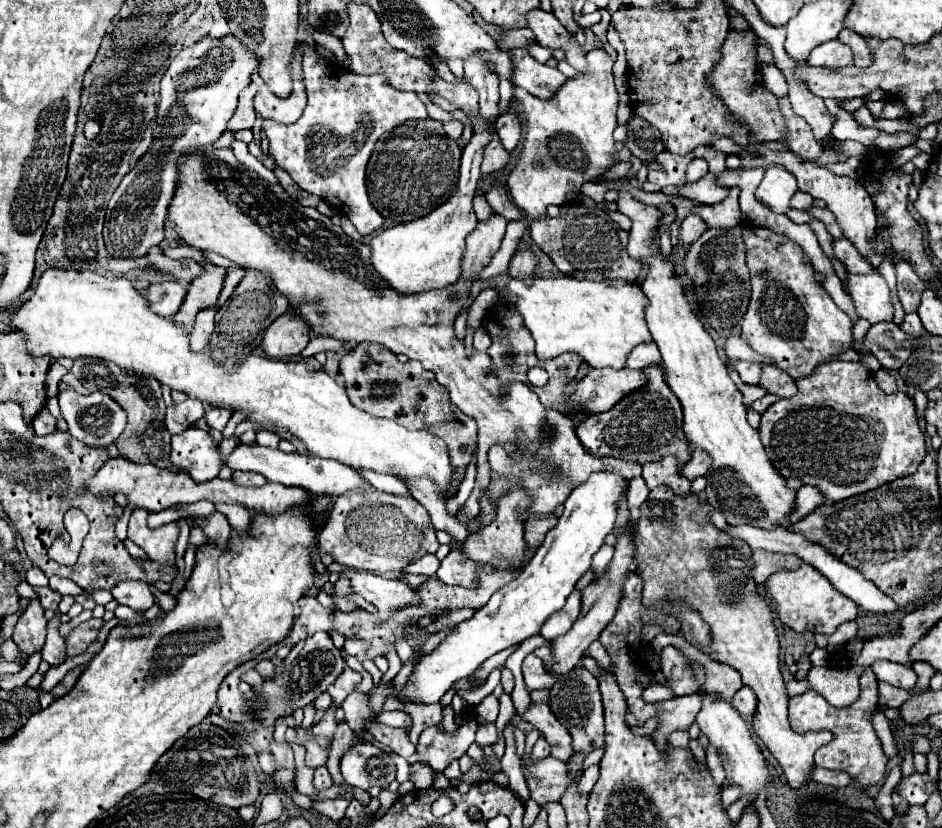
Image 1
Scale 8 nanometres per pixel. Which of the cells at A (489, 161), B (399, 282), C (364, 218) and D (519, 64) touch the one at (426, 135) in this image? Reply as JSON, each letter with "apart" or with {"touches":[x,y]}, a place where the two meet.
{"A":"apart","B":{"touches":[442,203]},"C":{"touches":[368,163]},"D":"apart"}

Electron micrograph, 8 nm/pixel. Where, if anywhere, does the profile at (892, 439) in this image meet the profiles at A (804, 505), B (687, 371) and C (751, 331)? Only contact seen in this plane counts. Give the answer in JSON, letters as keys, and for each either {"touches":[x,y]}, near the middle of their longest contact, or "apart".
{"A":{"touches":[817,489]},"B":{"touches":[768,456]},"C":{"touches":[811,372]}}

